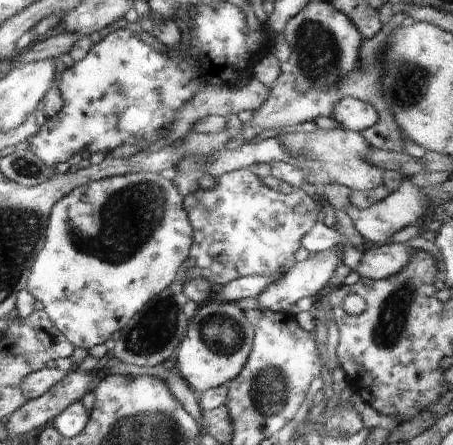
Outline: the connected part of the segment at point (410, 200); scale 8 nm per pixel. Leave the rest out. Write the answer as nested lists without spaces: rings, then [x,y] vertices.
[[[403,176],[400,187],[382,201],[361,209],[350,204],[345,207],[344,211],[351,218],[351,225],[366,240],[366,245],[379,245],[389,242],[389,239],[401,229],[409,225],[416,225],[417,220],[423,216],[428,207],[429,199],[423,195],[422,190],[417,185],[413,185],[411,178]]]

